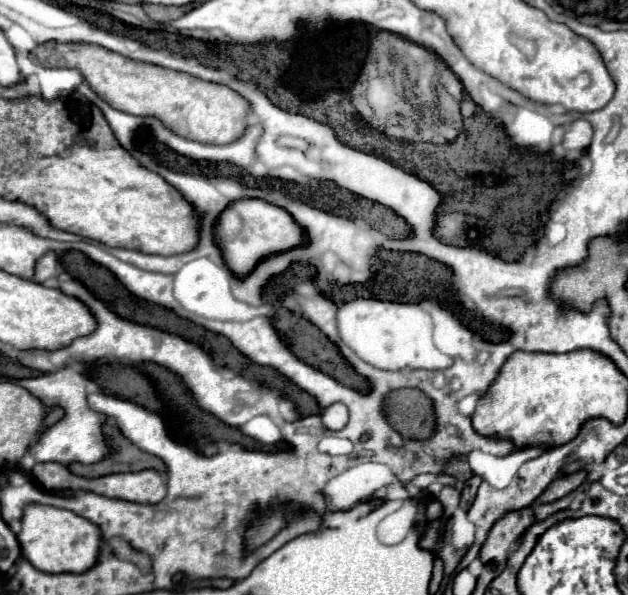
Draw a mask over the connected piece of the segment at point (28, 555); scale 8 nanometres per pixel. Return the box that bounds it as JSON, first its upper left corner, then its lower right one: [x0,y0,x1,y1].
[18,504,100,574]

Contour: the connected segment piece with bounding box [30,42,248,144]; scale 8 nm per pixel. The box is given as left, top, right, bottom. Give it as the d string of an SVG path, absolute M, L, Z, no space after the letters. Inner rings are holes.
M44 42L30 52L30 60L46 68L58 66L78 70L90 84L90 88L112 108L136 116L154 116L162 120L170 130L188 140L204 144L228 144L240 138L246 128L244 116L248 112L248 102L240 94L236 94L228 86L206 82L186 72L130 60L102 46L84 42L82 44Z

